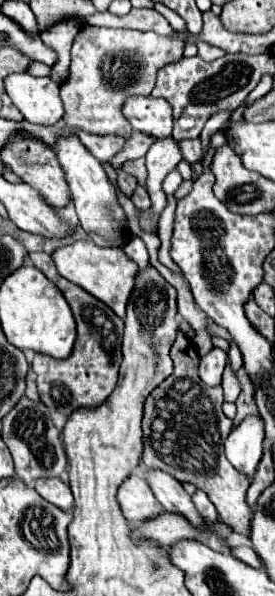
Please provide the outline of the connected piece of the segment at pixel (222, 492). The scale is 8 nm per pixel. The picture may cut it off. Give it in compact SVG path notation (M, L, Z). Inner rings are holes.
M180 332L172 346L174 374L164 380L146 400L144 406L144 456L142 470L162 470L178 482L190 482L204 490L218 508L220 520L242 536L250 534L254 508L246 502L250 476L242 476L224 456L224 440L232 430L232 420L222 412L222 388L208 388L198 378L198 350Z

